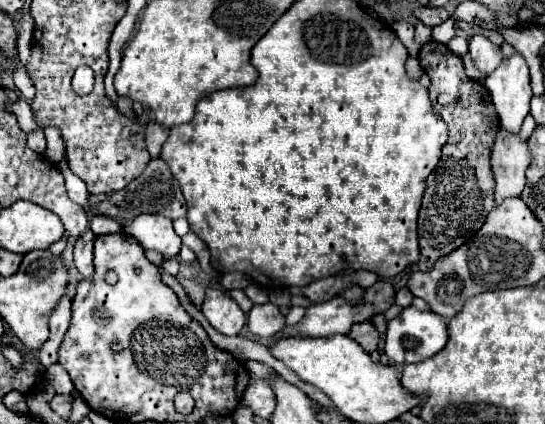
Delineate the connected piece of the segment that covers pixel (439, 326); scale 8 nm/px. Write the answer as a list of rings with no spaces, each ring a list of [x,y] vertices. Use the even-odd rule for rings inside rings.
[[[408,306],[402,310],[402,314],[398,318],[388,322],[384,354],[396,366],[414,364],[414,362],[422,362],[422,360],[434,356],[436,352],[440,352],[446,346],[446,340],[448,340],[448,330],[446,330],[446,322],[442,316],[438,316],[434,312],[420,312],[414,306]]]

